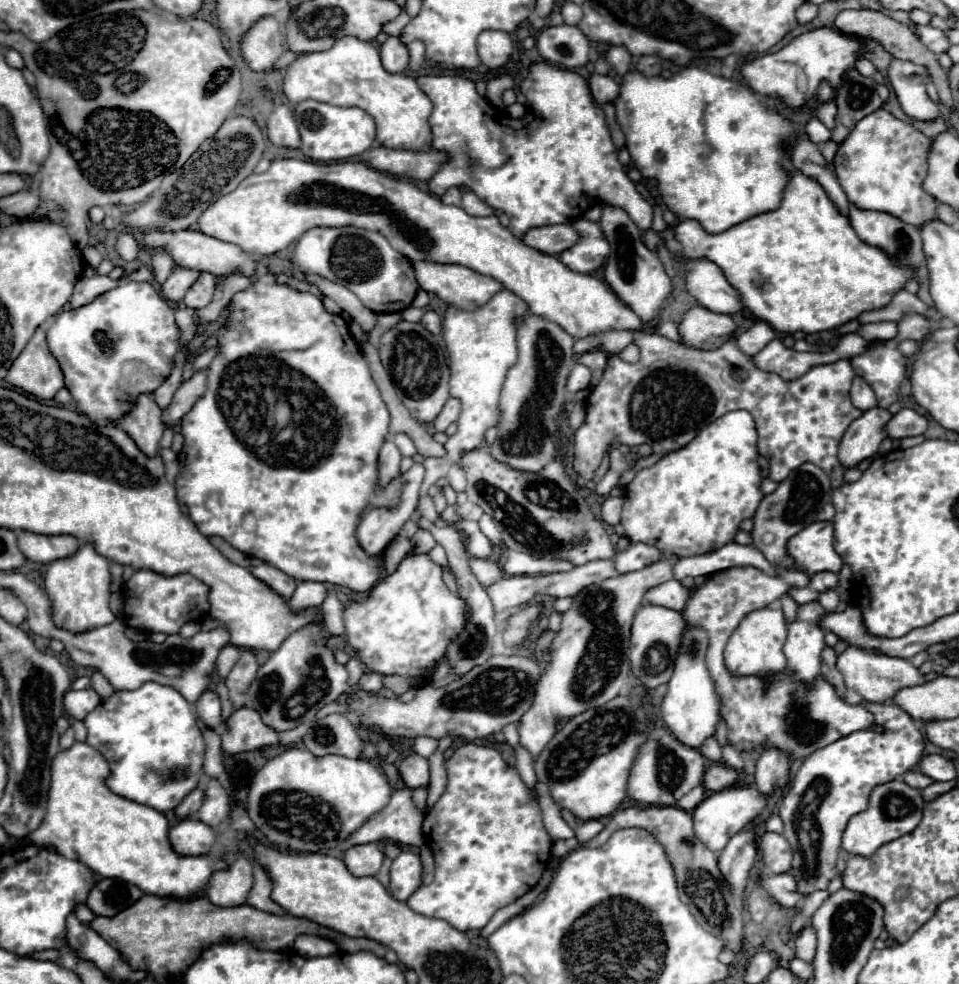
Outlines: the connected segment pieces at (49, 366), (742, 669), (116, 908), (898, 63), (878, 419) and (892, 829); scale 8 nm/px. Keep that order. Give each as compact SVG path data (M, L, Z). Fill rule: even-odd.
M42 328L36 330L22 354L14 360L6 382L44 400L54 398L64 386L64 374L58 366L58 360L46 346L46 334Z
M772 608L754 610L742 618L742 622L732 632L724 648L726 668L736 676L782 672L786 668L786 656L782 652L784 642L786 642L786 618L782 616L782 612Z
M100 880L86 900L90 910L98 916L114 916L128 908L142 896L142 890L120 880Z
M892 60L888 74L896 98L908 116L916 120L934 120L940 114L938 104L926 94L926 82L930 78L924 66L908 60Z
M870 408L858 420L850 424L842 436L838 448L838 460L844 468L858 466L864 458L870 458L878 452L880 442L886 438L882 426L890 420L890 412L884 408Z
M892 780L890 784L880 784L878 788L874 788L874 792L870 794L870 802L868 808L856 816L850 818L844 836L842 836L842 848L850 854L860 854L860 856L870 856L872 852L876 852L882 844L892 842L908 832L912 832L920 818L922 818L922 794L918 788L908 786L906 782Z

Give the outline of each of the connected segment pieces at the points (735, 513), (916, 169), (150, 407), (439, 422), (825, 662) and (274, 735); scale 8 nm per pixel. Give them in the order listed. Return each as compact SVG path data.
M736 410L708 424L686 448L640 470L624 490L622 526L630 542L656 546L664 556L700 556L734 542L742 520L752 518L760 500L758 434L754 418Z
M878 108L862 118L854 132L840 144L836 152L836 176L848 200L862 210L888 212L906 224L922 226L936 218L936 200L922 190L926 178L926 156L930 138L910 124L894 118L888 110Z
M140 394L134 402L130 412L118 420L118 426L138 444L138 448L154 456L158 452L158 442L164 432L164 424L160 418L162 410L152 400L150 394Z
M448 398L448 402L444 404L440 416L432 422L432 430L434 432L444 432L452 422L456 422L458 412L460 412L460 402L456 398Z
M826 646L822 650L822 670L820 672L836 688L836 692L844 698L846 688L844 688L844 682L842 682L842 674L836 670L836 652L830 646Z
M250 706L236 708L226 722L222 734L222 750L226 754L238 754L246 750L258 750L278 744L278 732L262 724L262 716Z

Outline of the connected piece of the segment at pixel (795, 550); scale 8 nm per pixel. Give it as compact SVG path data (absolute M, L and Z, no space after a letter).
M814 522L798 532L788 542L788 554L794 556L796 568L808 574L822 570L840 572L842 558L834 552L834 526L832 522Z

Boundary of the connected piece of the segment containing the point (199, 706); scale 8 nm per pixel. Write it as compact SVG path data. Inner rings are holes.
M206 690L194 704L198 720L208 728L220 726L220 698L214 690Z

